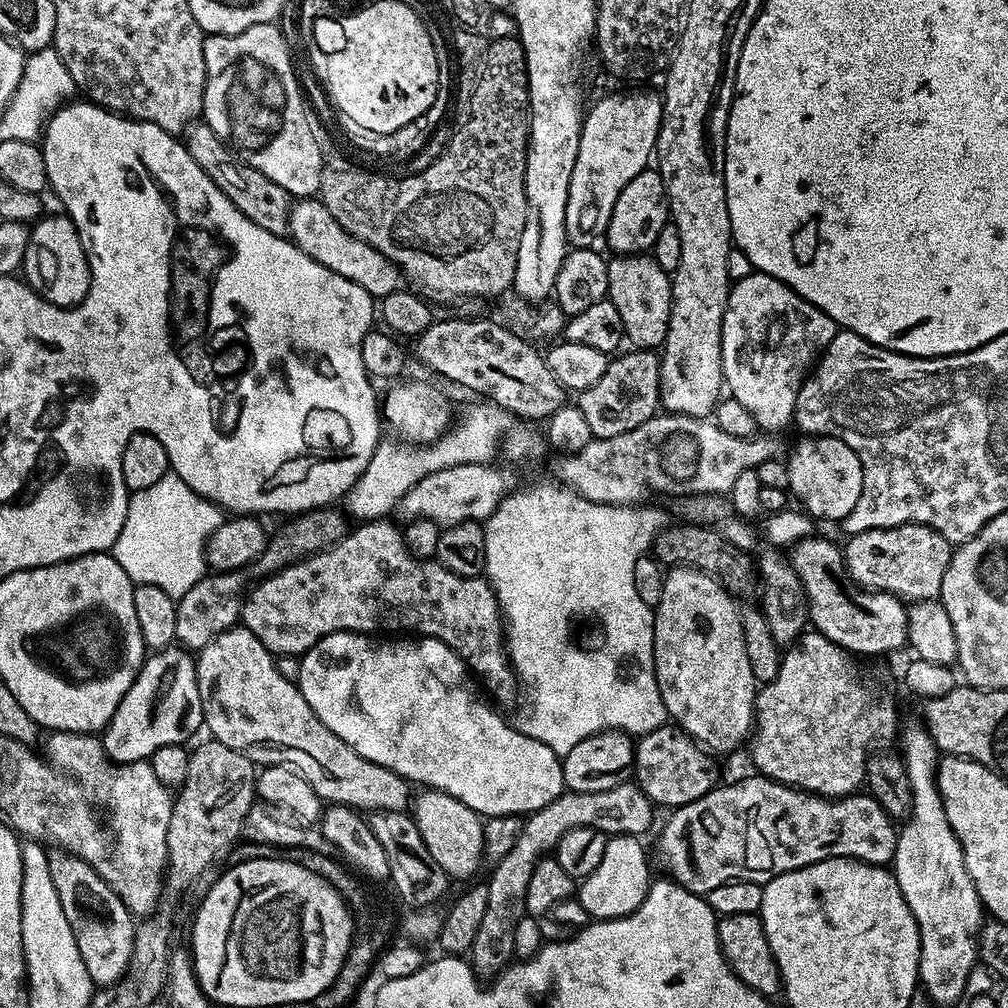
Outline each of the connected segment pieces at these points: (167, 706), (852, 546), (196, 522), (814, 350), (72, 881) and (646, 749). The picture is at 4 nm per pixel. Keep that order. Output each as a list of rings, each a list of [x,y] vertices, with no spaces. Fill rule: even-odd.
[[[180,646],[163,648],[160,652],[152,652],[145,659],[136,680],[130,686],[130,690],[126,690],[118,710],[112,715],[108,727],[103,729],[104,748],[102,752],[116,766],[148,760],[156,750],[161,750],[164,746],[183,745],[191,738],[192,732],[201,731],[203,722],[204,711],[202,710],[202,698],[198,694],[196,662],[193,653]]]
[[[903,524],[854,532],[843,545],[844,567],[855,584],[874,592],[889,592],[905,602],[934,600],[940,595],[942,574],[950,566],[954,548],[940,532],[924,524]]]
[[[169,470],[154,486],[129,495],[125,525],[116,536],[110,555],[126,570],[133,585],[156,586],[167,596],[179,598],[205,577],[204,549],[225,519],[225,513],[217,505],[199,496]]]
[[[753,270],[746,278],[735,281],[735,283],[731,285],[728,293],[728,305],[724,311],[724,317],[722,318],[722,370],[724,371],[724,383],[727,391],[732,391],[729,392],[731,399],[742,402],[744,409],[752,415],[757,429],[763,430],[768,434],[776,434],[772,432],[776,432],[779,428],[784,428],[787,424],[791,425],[793,423],[796,414],[796,399],[800,393],[800,387],[803,386],[810,369],[815,365],[816,361],[820,359],[822,353],[828,349],[833,338],[836,337],[837,331],[838,326],[822,309],[818,306],[814,306],[808,300],[802,299],[790,285],[783,284],[778,278],[767,276],[764,272]]]
[[[52,850],[48,852],[48,862],[50,866],[50,878],[54,878],[54,890],[58,890],[58,902],[62,902],[62,910],[66,914],[66,922],[70,922],[70,930],[74,934],[74,938],[78,942],[78,954],[82,954],[82,962],[86,962],[86,970],[90,974],[93,985],[107,986],[110,984],[116,984],[119,980],[125,979],[128,971],[129,964],[132,963],[132,947],[134,946],[134,938],[136,937],[137,925],[132,924],[134,921],[133,913],[128,911],[128,907],[124,905],[123,900],[120,898],[119,891],[115,887],[111,888],[90,865],[84,861],[79,855],[73,854],[67,850]]]
[[[655,728],[653,732],[648,732],[635,741],[634,780],[640,791],[648,795],[653,805],[665,804],[668,810],[675,810],[702,798],[717,787],[716,764],[711,758],[713,759],[701,745],[679,728]]]

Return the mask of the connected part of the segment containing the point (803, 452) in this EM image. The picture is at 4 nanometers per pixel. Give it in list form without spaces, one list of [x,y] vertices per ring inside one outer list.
[[[833,436],[804,438],[804,441],[793,450],[792,457],[787,457],[786,463],[788,466],[788,488],[795,499],[797,496],[804,503],[802,508],[808,516],[817,521],[820,519],[843,522],[850,514],[850,510],[854,510],[854,506],[858,506],[858,498],[862,494],[864,485],[864,467],[856,451],[850,446],[846,446],[846,442]]]

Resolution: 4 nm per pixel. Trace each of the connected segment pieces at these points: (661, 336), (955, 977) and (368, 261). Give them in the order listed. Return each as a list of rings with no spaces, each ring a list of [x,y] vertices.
[[[620,254],[609,259],[607,299],[618,306],[629,345],[640,350],[656,350],[663,345],[672,313],[672,282],[651,255]]]
[[[923,726],[908,728],[899,737],[904,747],[902,759],[906,766],[906,774],[910,778],[912,791],[912,813],[906,823],[899,829],[896,837],[896,853],[890,865],[898,886],[902,890],[902,898],[914,916],[917,932],[920,935],[920,978],[919,987],[933,1005],[952,1004],[965,995],[964,988],[970,978],[972,969],[978,964],[978,937],[982,927],[980,912],[982,905],[980,895],[966,870],[964,851],[960,839],[954,834],[946,812],[942,806],[940,792],[936,788],[936,770],[938,767],[938,749],[930,738],[928,729]]]
[[[300,198],[288,209],[286,232],[293,244],[305,252],[314,262],[326,266],[334,274],[362,286],[374,298],[383,298],[401,291],[402,272],[391,260],[386,259],[378,250],[354,238],[345,228],[338,226],[334,214],[326,210],[319,198]]]

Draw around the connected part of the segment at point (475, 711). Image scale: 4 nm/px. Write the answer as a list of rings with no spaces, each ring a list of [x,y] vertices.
[[[332,632],[300,657],[301,694],[316,717],[359,756],[394,770],[413,785],[445,792],[484,818],[523,817],[542,810],[566,791],[561,757],[546,742],[522,734],[490,705],[483,704],[471,688],[473,677],[468,665],[450,646],[432,636],[376,639],[380,638]]]

